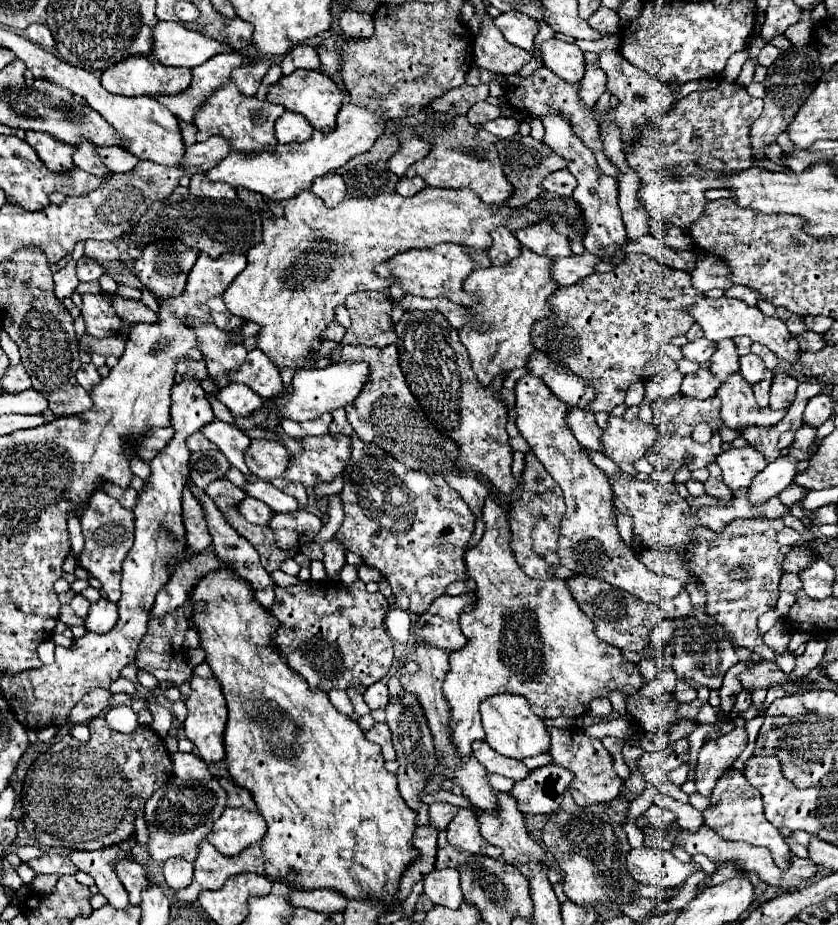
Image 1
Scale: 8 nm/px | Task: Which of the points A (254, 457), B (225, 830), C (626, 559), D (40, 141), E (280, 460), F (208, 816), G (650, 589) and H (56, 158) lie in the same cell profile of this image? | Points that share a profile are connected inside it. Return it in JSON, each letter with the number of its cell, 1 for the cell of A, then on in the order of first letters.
{"A":1,"B":2,"C":3,"D":4,"E":1,"F":5,"G":3,"H":4}

